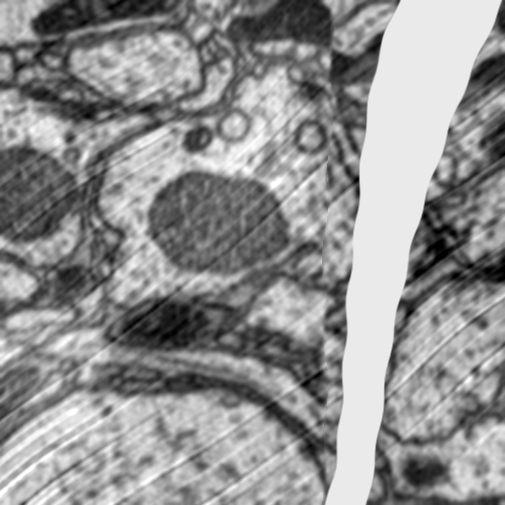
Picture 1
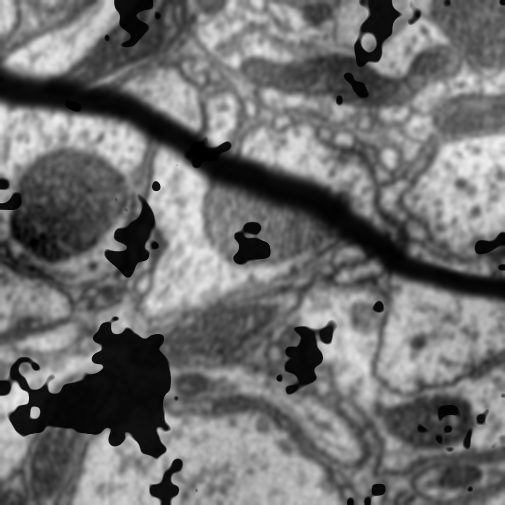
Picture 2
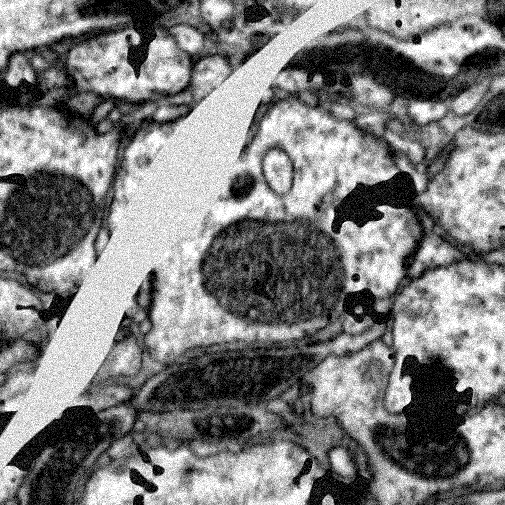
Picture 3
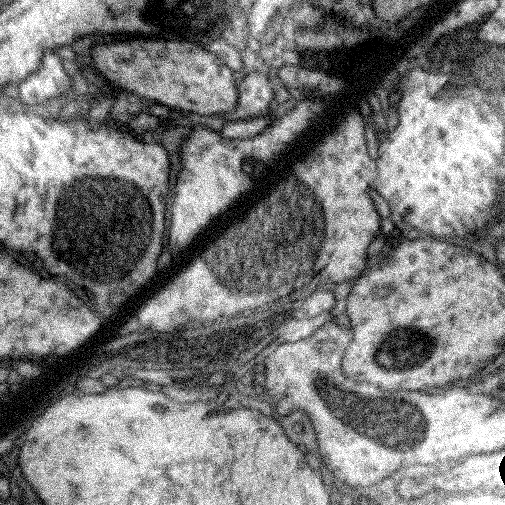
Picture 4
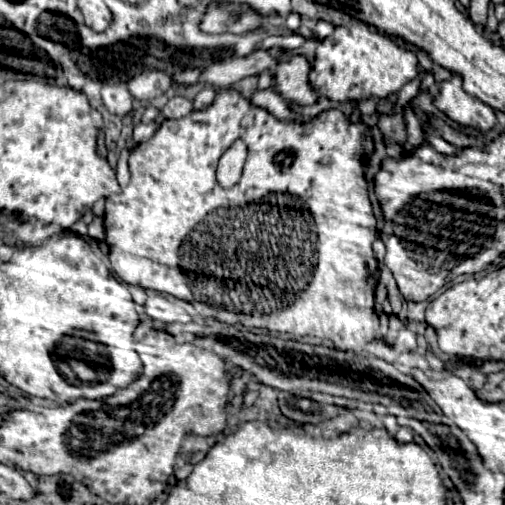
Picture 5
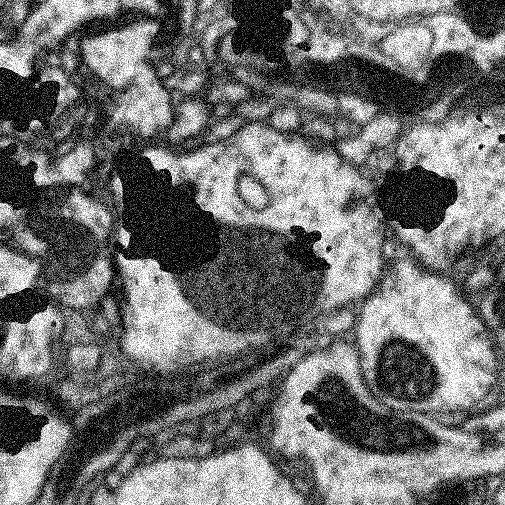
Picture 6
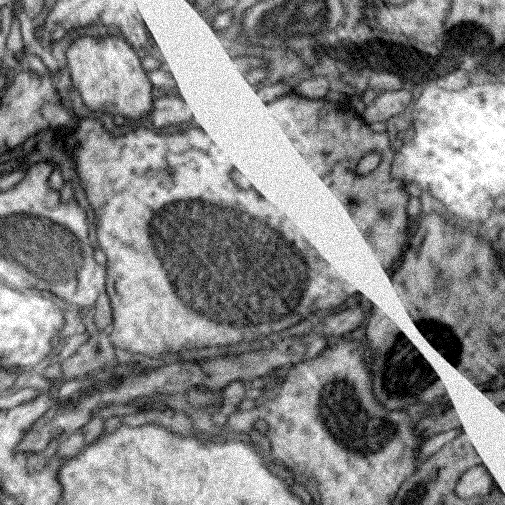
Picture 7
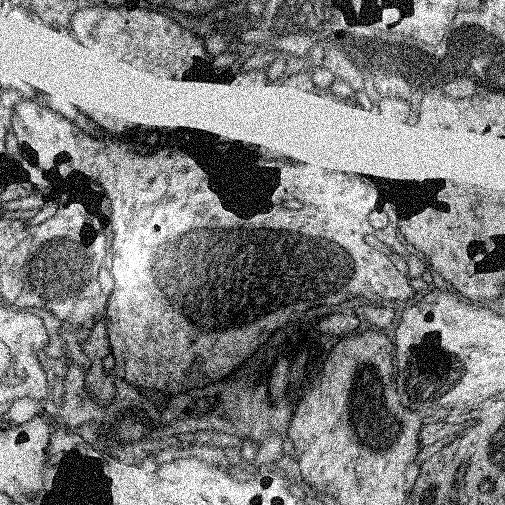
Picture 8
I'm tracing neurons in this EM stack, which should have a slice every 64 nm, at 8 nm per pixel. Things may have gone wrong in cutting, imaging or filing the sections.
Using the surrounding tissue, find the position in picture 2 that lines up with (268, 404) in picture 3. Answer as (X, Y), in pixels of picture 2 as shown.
(248, 362)

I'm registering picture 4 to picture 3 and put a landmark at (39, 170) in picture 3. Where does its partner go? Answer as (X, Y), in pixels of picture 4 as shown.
(84, 173)

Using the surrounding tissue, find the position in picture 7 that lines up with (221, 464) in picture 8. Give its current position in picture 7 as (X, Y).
(186, 434)

